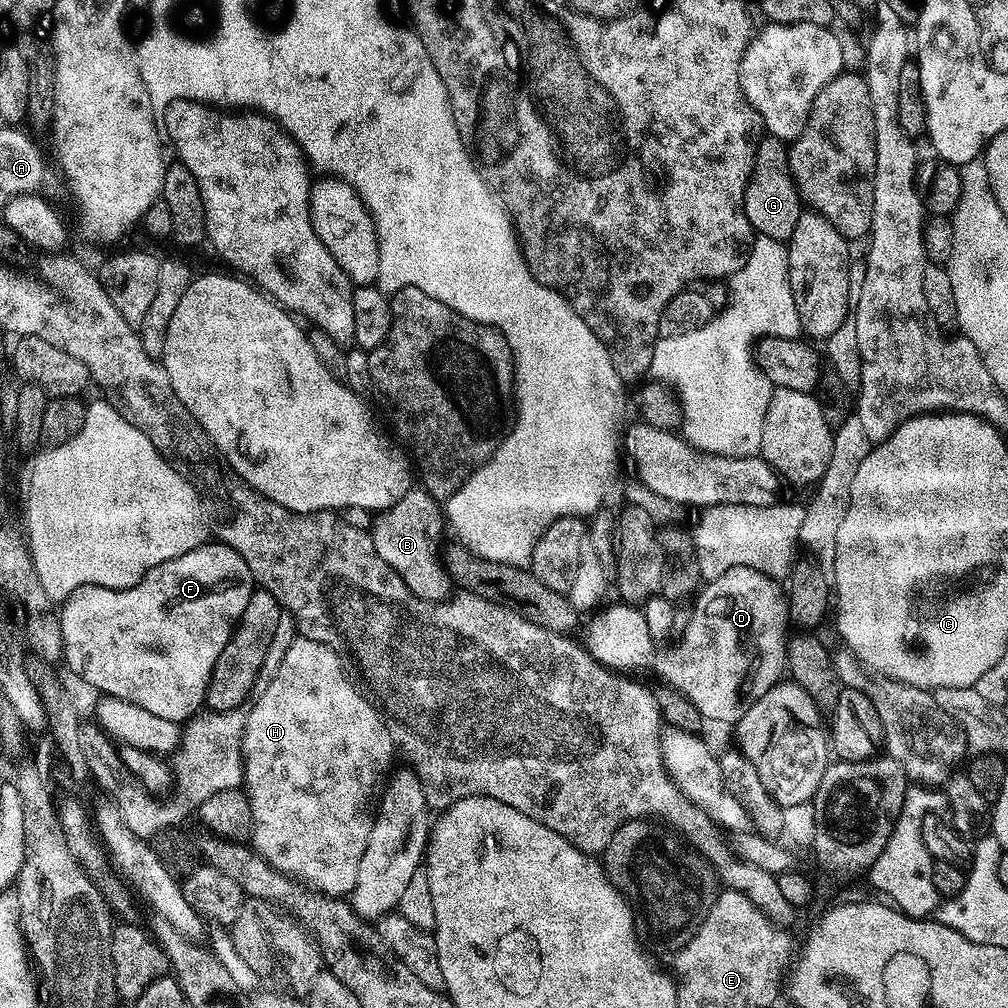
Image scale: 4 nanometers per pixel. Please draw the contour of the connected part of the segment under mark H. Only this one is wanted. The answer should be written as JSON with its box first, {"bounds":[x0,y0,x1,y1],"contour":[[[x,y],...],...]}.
{"bounds":[242,635,394,898],"contour":[[[297,635],[296,640],[290,642],[290,650],[286,650],[286,658],[282,658],[282,666],[278,666],[278,674],[274,674],[266,690],[259,692],[248,708],[244,731],[244,782],[242,785],[243,791],[248,793],[248,801],[254,814],[251,847],[255,848],[259,856],[266,858],[270,866],[274,866],[280,872],[285,872],[286,875],[299,880],[301,884],[317,892],[323,892],[325,896],[337,898],[344,898],[351,894],[358,882],[358,866],[362,863],[366,841],[370,839],[372,823],[376,820],[380,794],[394,768],[394,763],[392,764],[394,745],[390,738],[390,730],[384,725],[383,715],[378,711],[377,705],[355,683],[352,685],[348,681],[344,668],[346,669],[346,664],[341,656],[322,642],[314,642],[302,635]]]}

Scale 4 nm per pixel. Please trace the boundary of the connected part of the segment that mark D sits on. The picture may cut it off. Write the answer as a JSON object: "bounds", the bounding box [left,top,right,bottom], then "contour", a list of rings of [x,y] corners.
{"bounds":[652,566,790,725],"contour":[[[734,566],[726,570],[726,574],[707,581],[699,589],[690,622],[678,636],[677,644],[673,648],[660,648],[653,654],[652,668],[664,679],[663,683],[698,706],[705,721],[735,725],[748,707],[766,694],[766,690],[781,683],[786,672],[784,641],[790,632],[790,621],[785,589],[776,584],[779,583],[773,577],[750,566]]]}

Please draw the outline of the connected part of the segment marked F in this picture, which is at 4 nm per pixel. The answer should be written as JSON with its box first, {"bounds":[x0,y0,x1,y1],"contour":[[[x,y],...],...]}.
{"bounds":[59,542,254,725],"contour":[[[205,542],[200,547],[190,550],[190,554],[182,554],[170,562],[154,566],[154,570],[150,570],[138,583],[129,588],[103,588],[93,584],[75,588],[59,609],[64,643],[63,663],[68,663],[69,670],[78,679],[85,680],[92,688],[97,688],[97,693],[125,700],[134,706],[140,706],[142,710],[150,710],[150,714],[158,714],[158,718],[170,718],[170,722],[183,725],[205,707],[204,695],[208,689],[210,674],[214,670],[214,662],[218,662],[222,646],[226,646],[226,642],[232,637],[232,630],[242,610],[246,610],[246,602],[250,602],[253,591],[254,581],[250,574],[250,566],[246,566],[244,559],[233,548],[227,548],[219,542]]]}

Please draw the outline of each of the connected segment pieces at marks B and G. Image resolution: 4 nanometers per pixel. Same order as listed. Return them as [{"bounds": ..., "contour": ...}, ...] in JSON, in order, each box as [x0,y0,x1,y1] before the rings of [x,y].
[{"bounds":[370,486,454,602],"contour":[[[414,486],[402,501],[404,516],[399,507],[379,513],[370,527],[374,550],[386,566],[390,566],[402,578],[402,582],[418,599],[425,602],[444,602],[453,595],[454,585],[445,561],[436,553],[440,535],[446,532],[446,517],[441,501],[435,500],[423,487]]]},{"bounds":[744,135,802,242],"contour":[[[765,135],[758,146],[744,195],[744,213],[753,233],[785,242],[794,234],[794,226],[798,226],[802,211],[800,191],[796,188],[796,179],[792,177],[788,150],[789,145],[785,141],[777,136]]]}]

